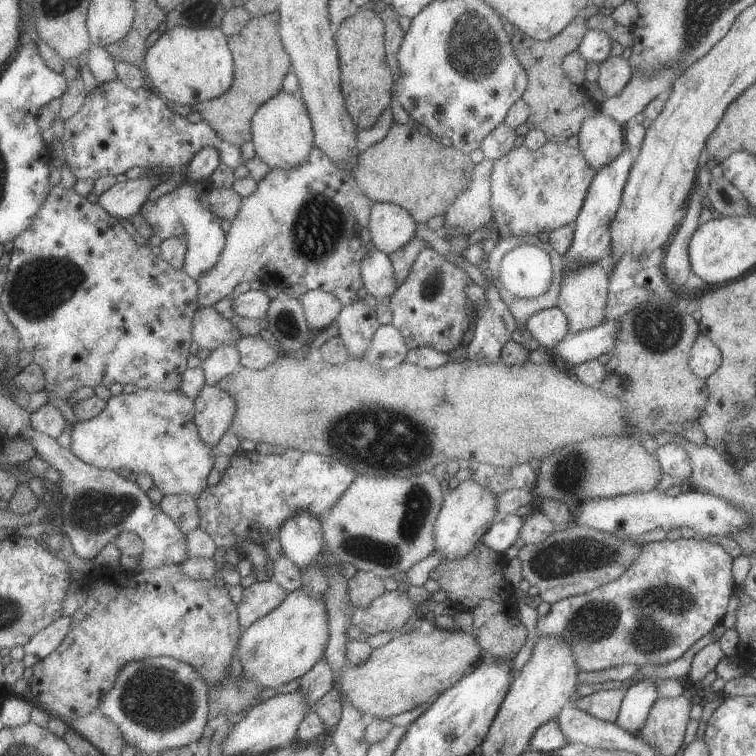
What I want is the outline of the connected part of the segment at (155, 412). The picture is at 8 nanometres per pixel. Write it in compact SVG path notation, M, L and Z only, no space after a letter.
M138 389L130 394L121 393L108 400L107 408L99 416L70 424L70 449L81 460L101 470L118 472L121 468L129 468L135 474L151 474L157 488L165 495L189 493L197 497L208 487L209 474L215 466L219 452L205 444L201 438L200 428L196 423L196 412L196 400L191 400L180 389L175 392Z

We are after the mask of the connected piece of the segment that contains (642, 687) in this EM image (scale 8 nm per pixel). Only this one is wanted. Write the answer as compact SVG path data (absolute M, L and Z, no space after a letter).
M649 670L645 671L639 680L626 687L615 724L627 734L639 735L641 725L647 718L651 705L657 700L655 679Z

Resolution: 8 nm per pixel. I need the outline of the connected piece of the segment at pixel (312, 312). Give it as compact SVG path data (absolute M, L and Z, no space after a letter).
M308 290L299 299L303 303L310 327L315 331L333 325L342 307L336 296L324 290Z

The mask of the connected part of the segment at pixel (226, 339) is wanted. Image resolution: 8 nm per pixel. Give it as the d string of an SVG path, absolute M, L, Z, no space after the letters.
M213 306L200 307L194 316L193 338L200 348L210 351L223 344L237 346L243 338L240 325L235 318L223 318Z

